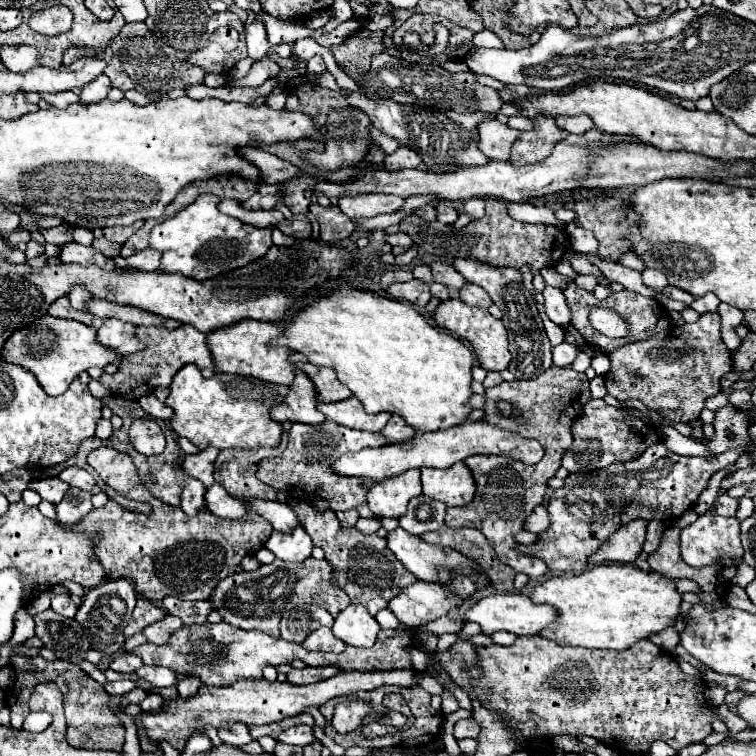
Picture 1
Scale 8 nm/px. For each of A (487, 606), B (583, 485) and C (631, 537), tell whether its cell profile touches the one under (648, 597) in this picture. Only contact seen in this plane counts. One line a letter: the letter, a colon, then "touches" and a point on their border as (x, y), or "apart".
A: touches (547, 604)
B: touches (571, 574)
C: touches (611, 562)

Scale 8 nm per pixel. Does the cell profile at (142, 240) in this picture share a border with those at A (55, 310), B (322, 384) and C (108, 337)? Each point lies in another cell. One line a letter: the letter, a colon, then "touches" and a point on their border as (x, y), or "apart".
A: apart
B: apart
C: apart

